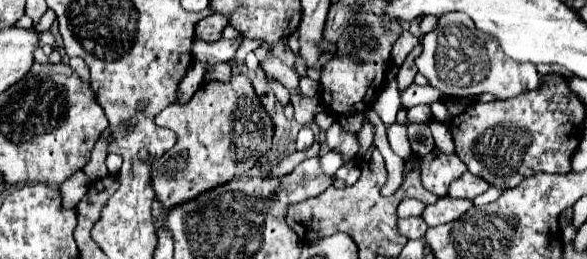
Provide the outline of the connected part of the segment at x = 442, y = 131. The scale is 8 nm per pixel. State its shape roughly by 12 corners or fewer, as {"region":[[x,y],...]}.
{"region":[[430,121],[436,147],[454,155],[454,141],[448,125]]}

